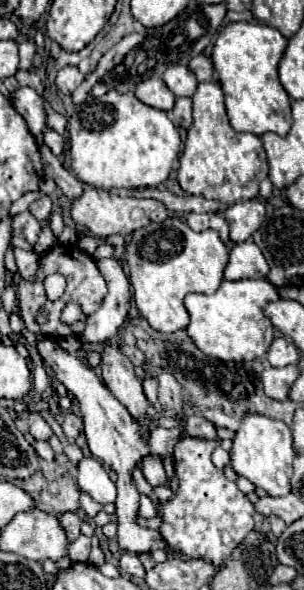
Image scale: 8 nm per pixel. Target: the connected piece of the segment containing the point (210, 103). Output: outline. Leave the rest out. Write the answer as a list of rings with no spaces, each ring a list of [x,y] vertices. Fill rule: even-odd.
[[[218,82],[198,84],[192,100],[194,122],[188,128],[186,148],[180,156],[178,170],[178,182],[182,190],[206,200],[224,202],[228,206],[256,198],[258,184],[268,176],[268,162],[262,140],[256,134],[232,130],[224,108],[224,94]]]

